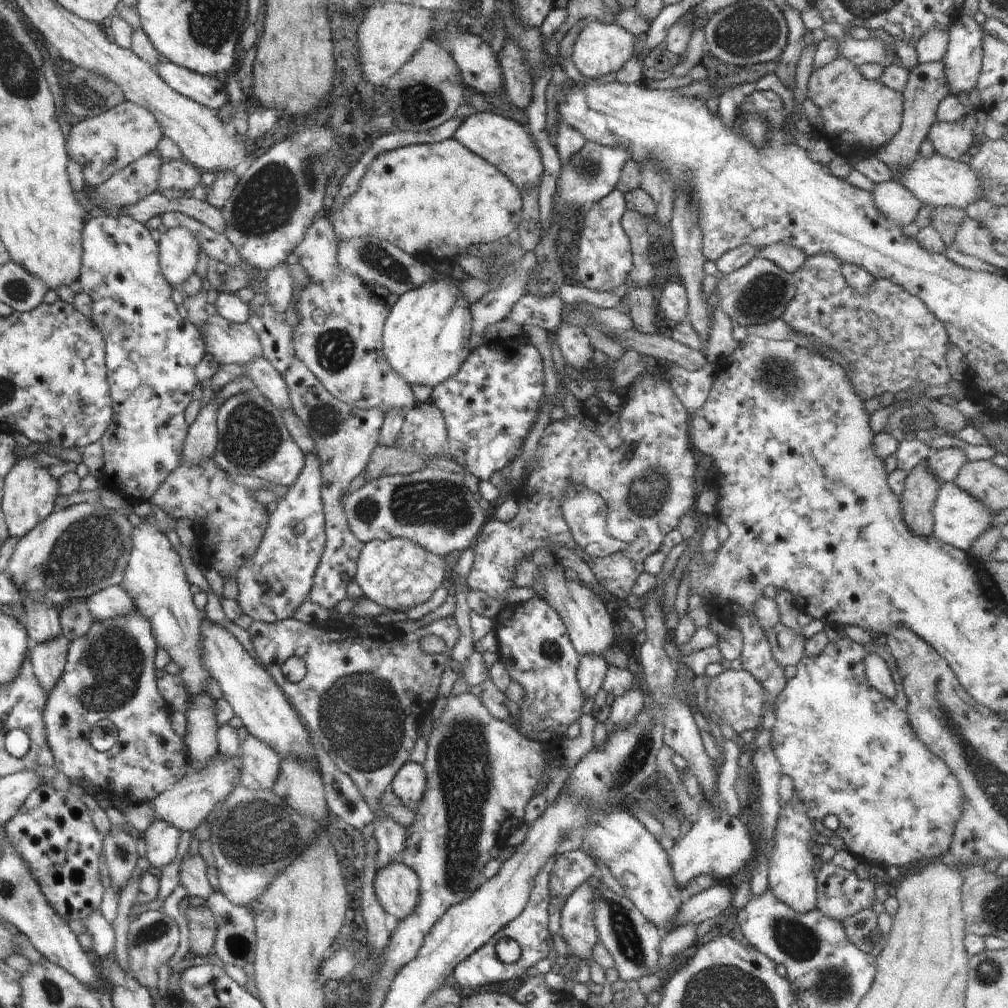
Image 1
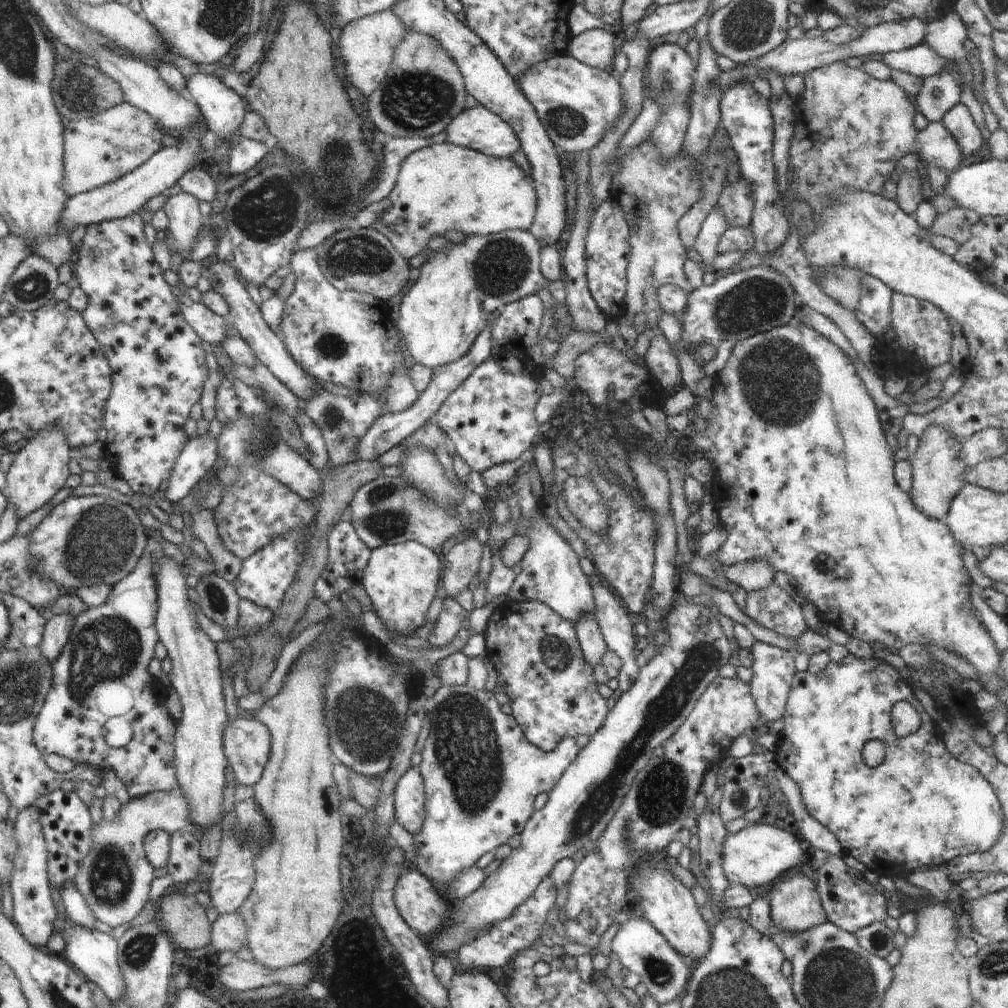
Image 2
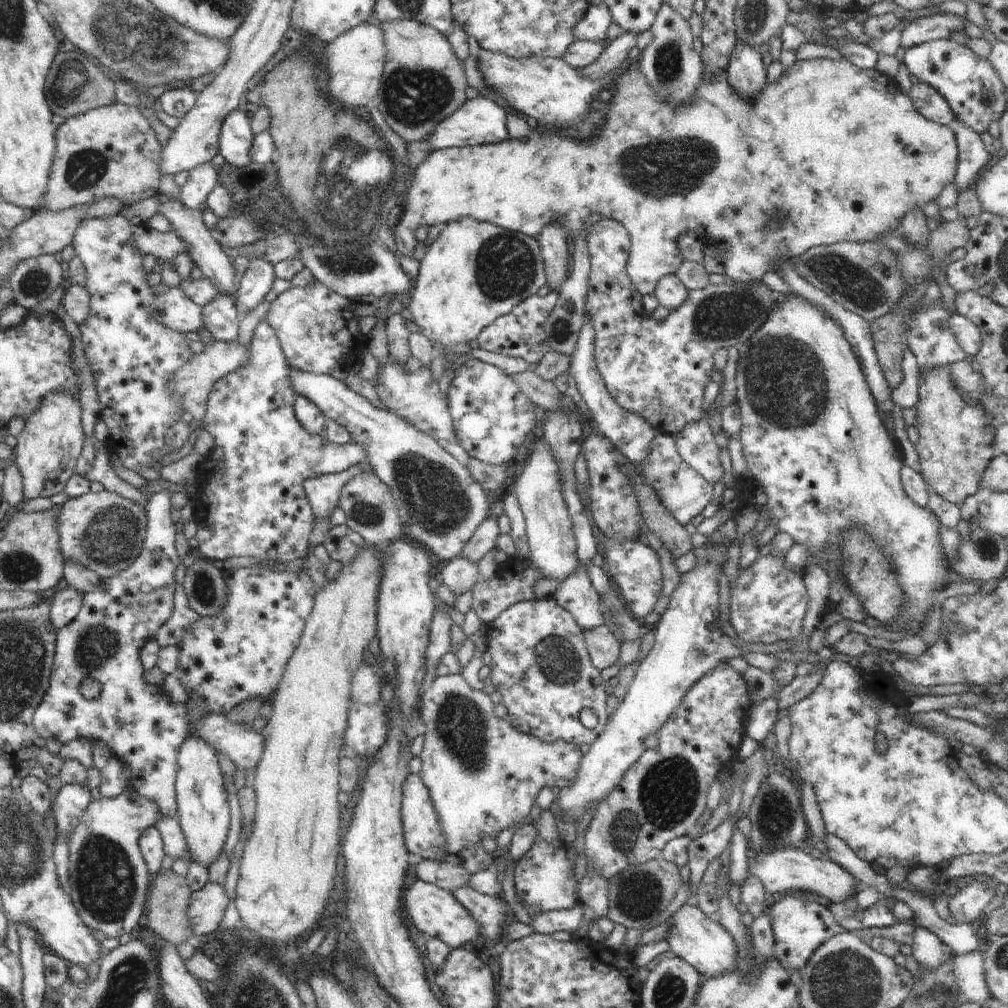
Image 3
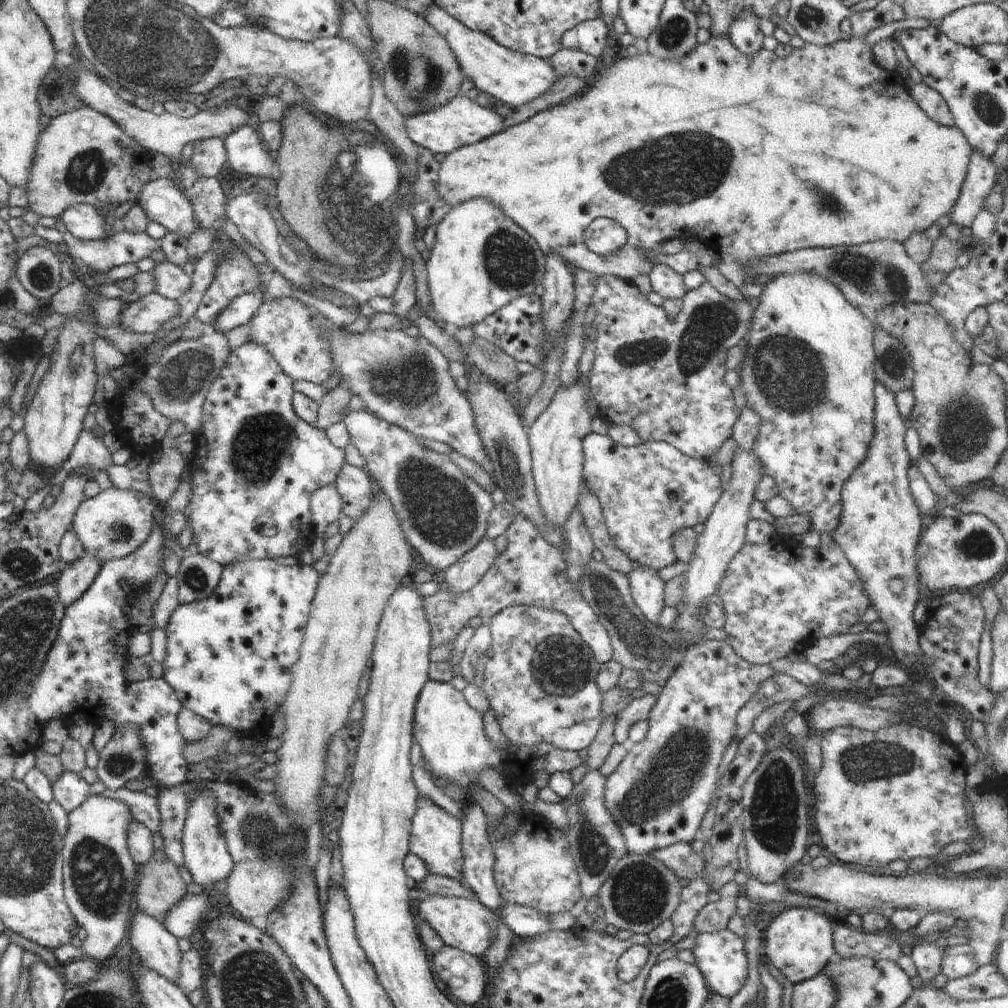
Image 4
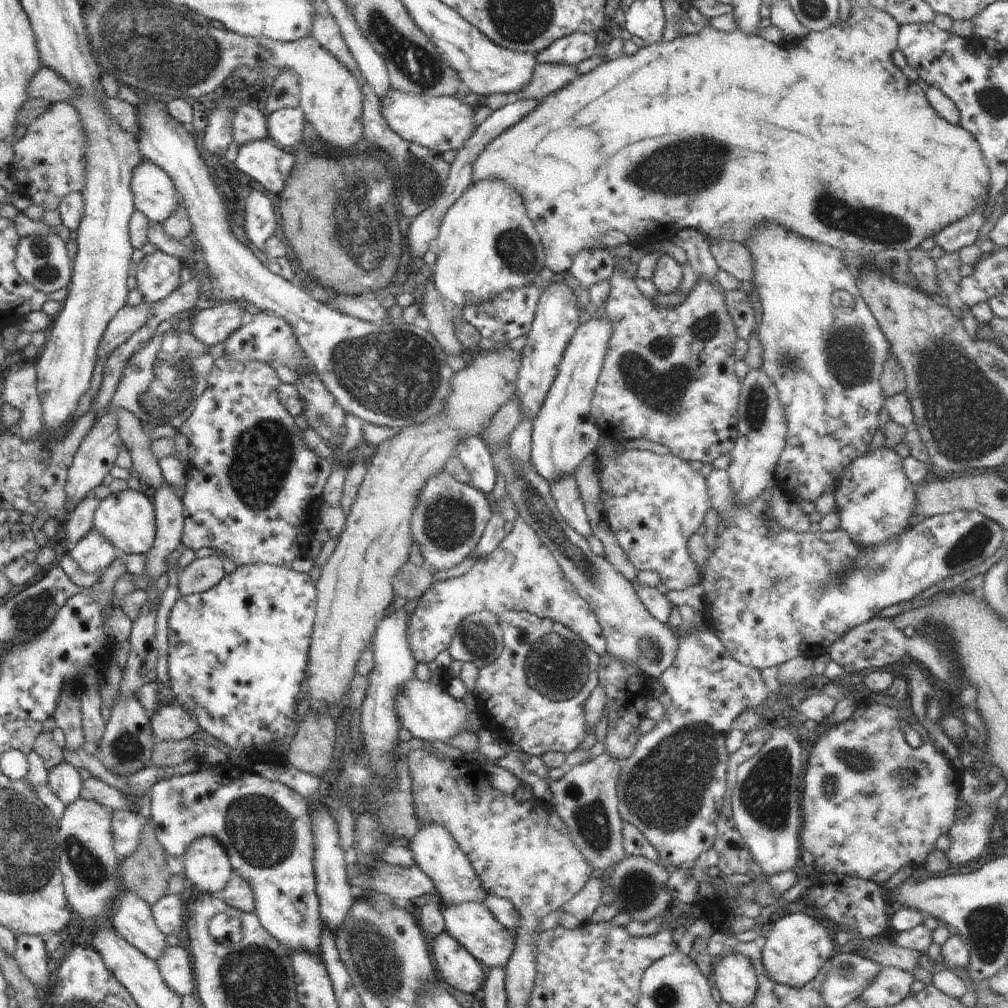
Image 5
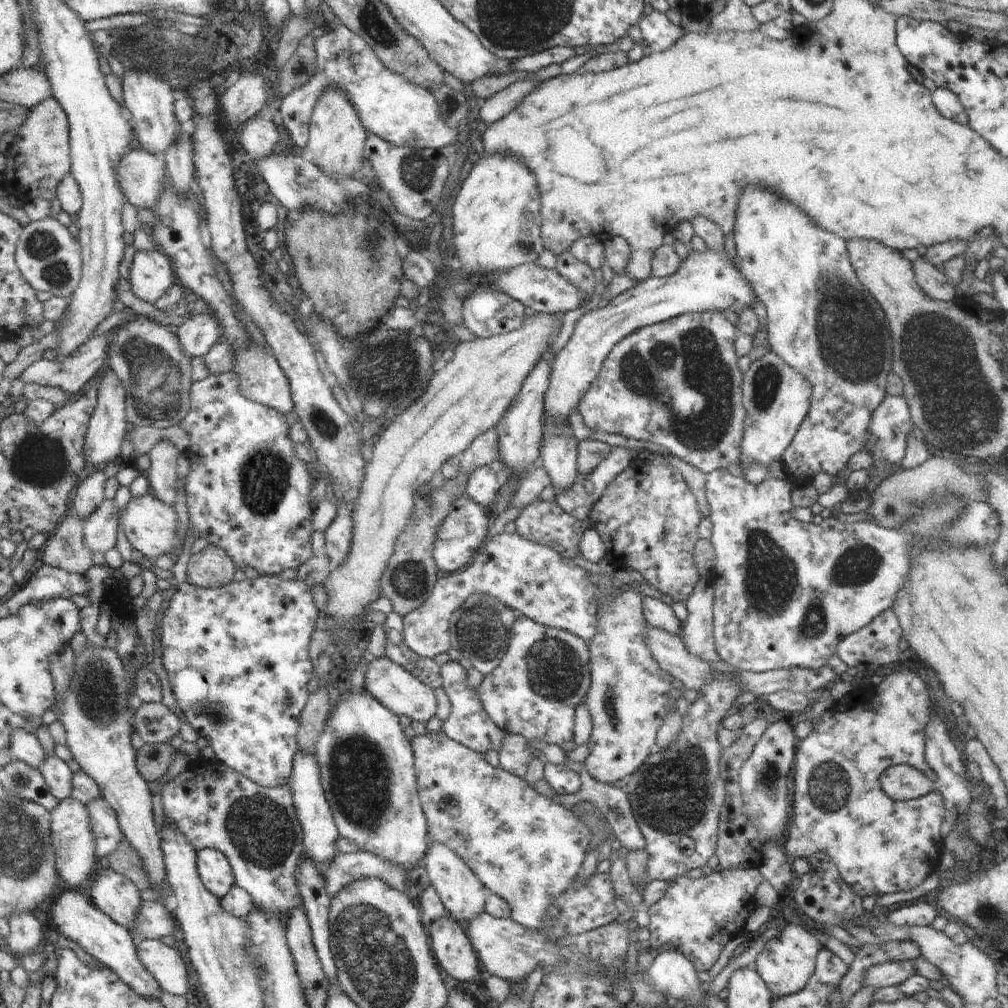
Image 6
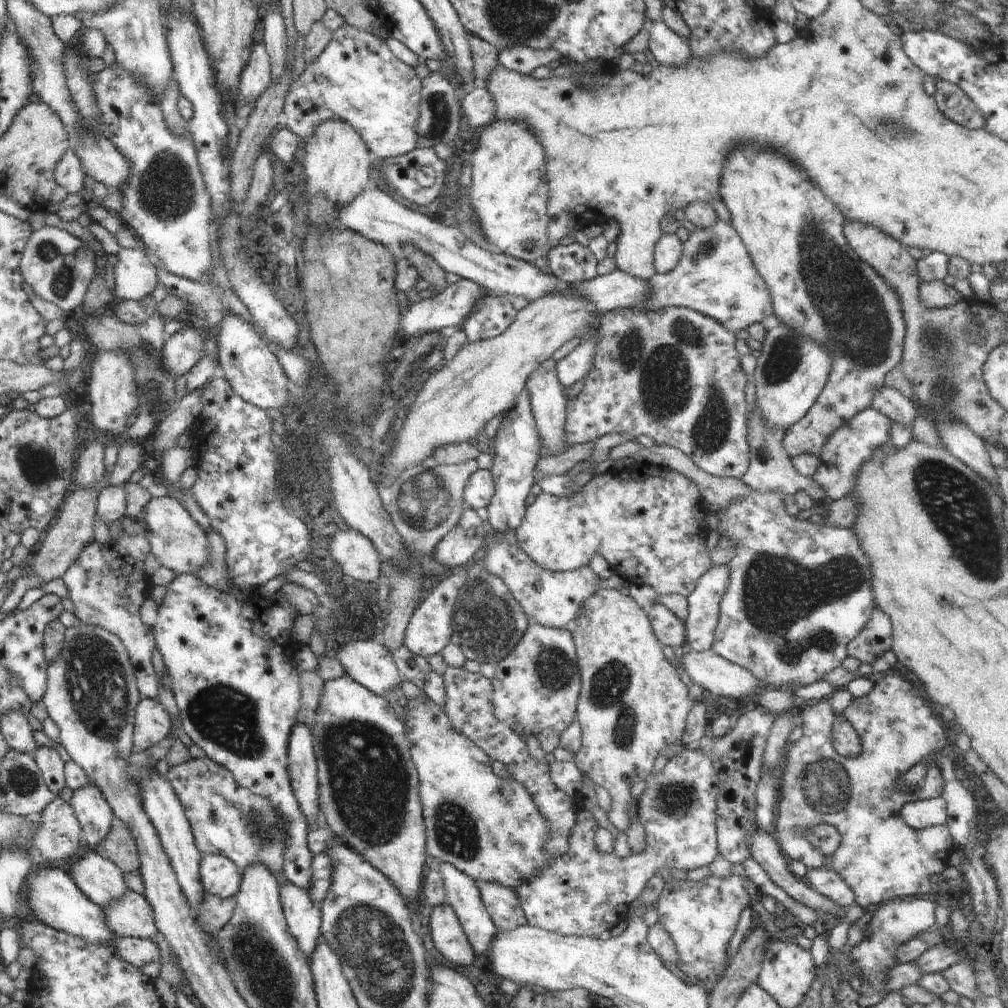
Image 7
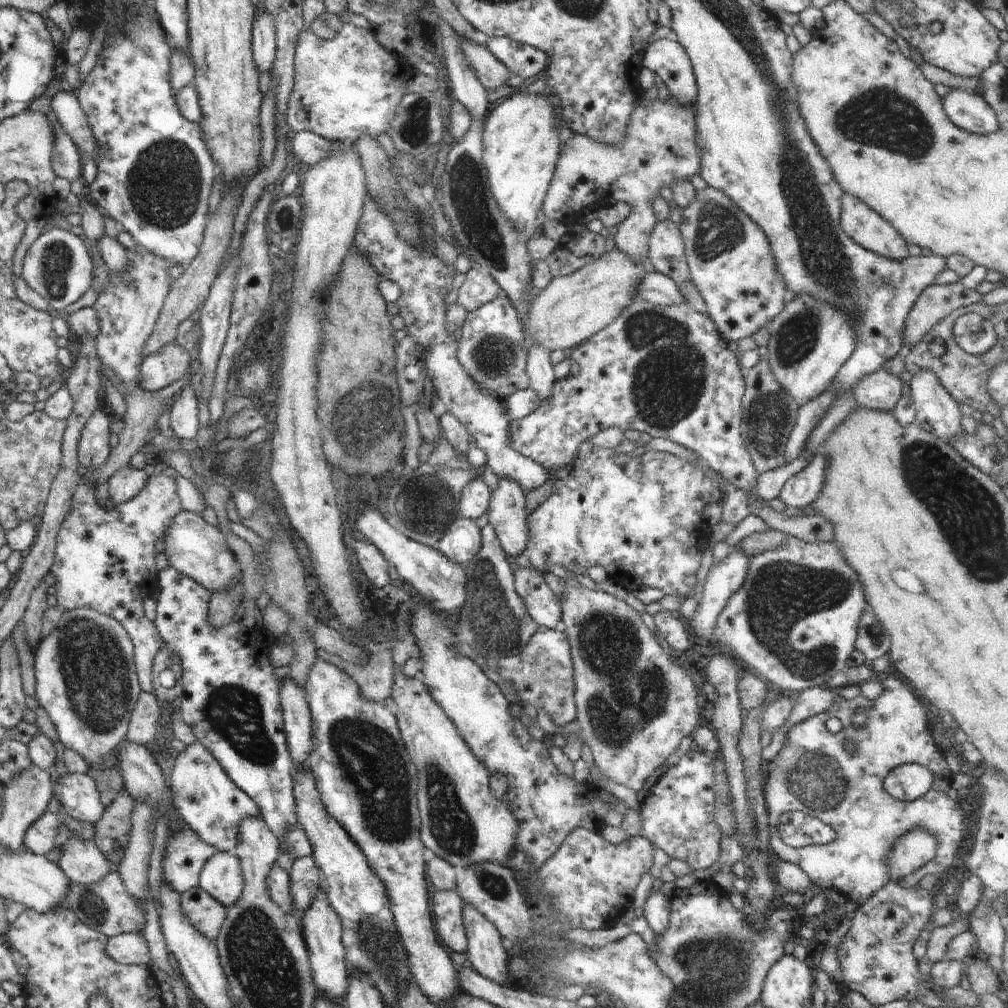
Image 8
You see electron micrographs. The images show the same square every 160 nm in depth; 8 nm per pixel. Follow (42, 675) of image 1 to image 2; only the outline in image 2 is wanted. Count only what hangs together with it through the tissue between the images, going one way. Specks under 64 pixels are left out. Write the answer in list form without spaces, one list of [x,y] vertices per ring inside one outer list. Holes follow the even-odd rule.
[[[54,615],[45,622],[41,642],[42,654],[51,662],[58,658],[62,647],[68,642],[70,631],[74,626],[72,615]]]

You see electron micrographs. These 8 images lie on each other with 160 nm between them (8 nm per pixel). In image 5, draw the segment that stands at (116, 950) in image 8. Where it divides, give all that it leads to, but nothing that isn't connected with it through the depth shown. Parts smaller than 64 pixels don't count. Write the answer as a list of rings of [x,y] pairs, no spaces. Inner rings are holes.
[[[164,947],[163,953],[155,960],[165,985],[179,997],[195,994],[193,964],[188,952],[182,947]]]

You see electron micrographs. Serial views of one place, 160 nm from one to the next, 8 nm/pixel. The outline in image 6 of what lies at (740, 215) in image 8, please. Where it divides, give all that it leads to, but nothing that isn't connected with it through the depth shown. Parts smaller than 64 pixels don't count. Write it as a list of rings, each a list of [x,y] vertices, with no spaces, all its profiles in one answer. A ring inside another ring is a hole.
[[[724,249],[694,251],[682,260],[674,274],[664,278],[650,277],[627,291],[619,293],[607,306],[583,314],[576,322],[567,344],[551,364],[549,387],[544,404],[549,423],[569,423],[569,414],[579,405],[586,389],[597,378],[606,355],[623,338],[636,329],[676,318],[684,313],[704,311],[735,312],[754,310],[756,294],[749,280],[735,266],[735,260]]]

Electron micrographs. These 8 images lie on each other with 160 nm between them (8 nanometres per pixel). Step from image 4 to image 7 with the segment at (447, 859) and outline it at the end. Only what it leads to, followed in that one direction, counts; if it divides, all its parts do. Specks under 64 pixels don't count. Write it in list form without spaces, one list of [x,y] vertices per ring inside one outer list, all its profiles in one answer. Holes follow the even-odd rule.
[[[440,861],[438,868],[445,884],[445,893],[447,896],[446,903],[454,909],[454,912],[462,925],[462,930],[468,937],[475,956],[484,959],[484,963],[487,963],[490,945],[494,935],[497,933],[497,928],[492,922],[488,911],[485,909],[475,880],[472,880],[467,874],[456,870],[456,868],[448,863],[442,863]]]

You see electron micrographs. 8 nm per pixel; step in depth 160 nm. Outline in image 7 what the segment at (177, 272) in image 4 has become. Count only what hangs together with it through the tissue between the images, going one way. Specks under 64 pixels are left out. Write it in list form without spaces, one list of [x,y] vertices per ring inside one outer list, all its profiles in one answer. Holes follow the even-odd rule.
[[[137,246],[120,249],[115,257],[113,293],[116,299],[137,301],[152,295],[159,278],[149,256]]]

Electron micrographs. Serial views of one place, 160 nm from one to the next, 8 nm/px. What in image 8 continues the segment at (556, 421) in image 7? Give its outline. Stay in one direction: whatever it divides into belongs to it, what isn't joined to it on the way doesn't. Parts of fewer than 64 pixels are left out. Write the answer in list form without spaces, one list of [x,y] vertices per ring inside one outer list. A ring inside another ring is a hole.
[[[532,343],[527,350],[526,372],[530,388],[534,389],[542,401],[551,397],[554,381],[557,379],[555,370],[550,362],[550,353],[547,348]]]

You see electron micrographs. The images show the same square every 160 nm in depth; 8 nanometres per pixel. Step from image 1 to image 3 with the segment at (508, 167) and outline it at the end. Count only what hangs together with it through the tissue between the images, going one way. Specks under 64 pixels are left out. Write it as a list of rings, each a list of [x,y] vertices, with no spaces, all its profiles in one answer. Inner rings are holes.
[[[479,95],[455,110],[448,118],[442,119],[435,129],[424,139],[434,151],[450,147],[489,145],[508,139],[507,113],[496,101]]]

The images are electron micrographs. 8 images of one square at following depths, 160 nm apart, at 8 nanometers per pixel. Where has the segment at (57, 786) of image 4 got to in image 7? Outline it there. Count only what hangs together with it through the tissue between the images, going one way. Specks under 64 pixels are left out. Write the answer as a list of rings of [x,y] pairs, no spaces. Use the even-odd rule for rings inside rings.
[[[47,746],[36,747],[31,757],[37,762],[42,780],[46,783],[48,790],[58,796],[65,784],[65,762],[62,761],[58,751]]]

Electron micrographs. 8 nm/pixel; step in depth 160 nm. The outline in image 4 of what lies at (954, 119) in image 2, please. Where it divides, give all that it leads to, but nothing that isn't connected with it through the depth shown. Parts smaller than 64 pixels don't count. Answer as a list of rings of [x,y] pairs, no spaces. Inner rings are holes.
[[[972,148],[966,180],[962,182],[960,196],[950,212],[950,221],[959,227],[970,227],[972,220],[984,210],[986,196],[997,189],[995,181],[996,167],[992,159],[982,156],[980,152]]]

